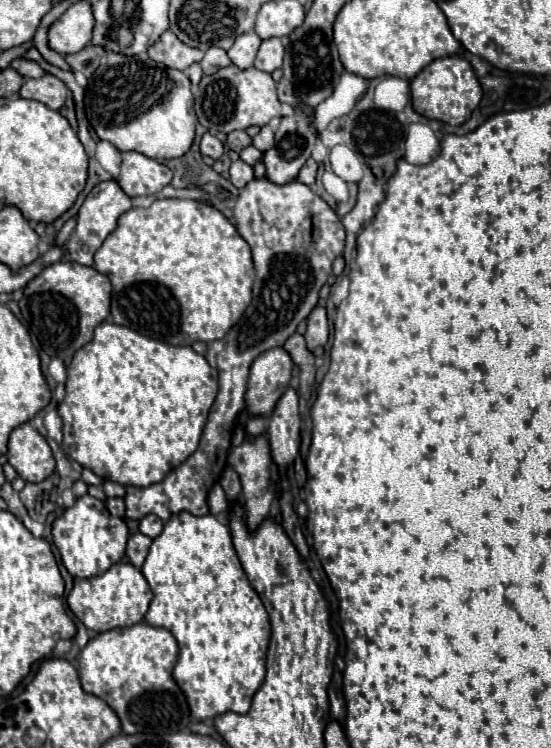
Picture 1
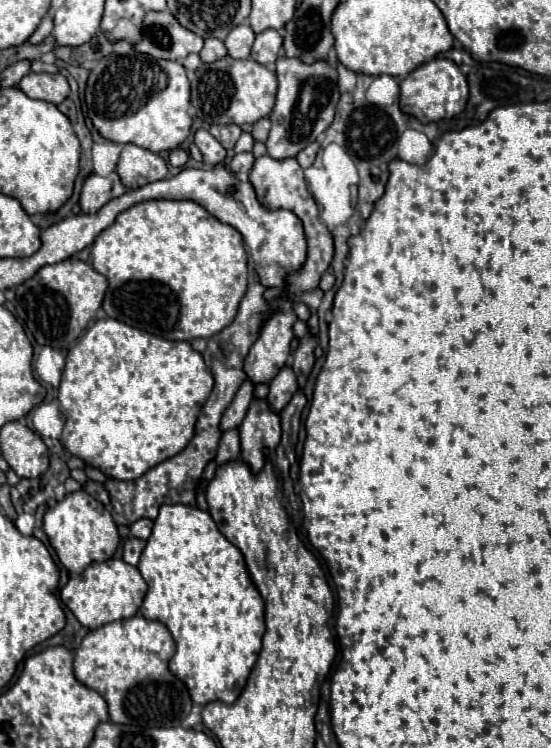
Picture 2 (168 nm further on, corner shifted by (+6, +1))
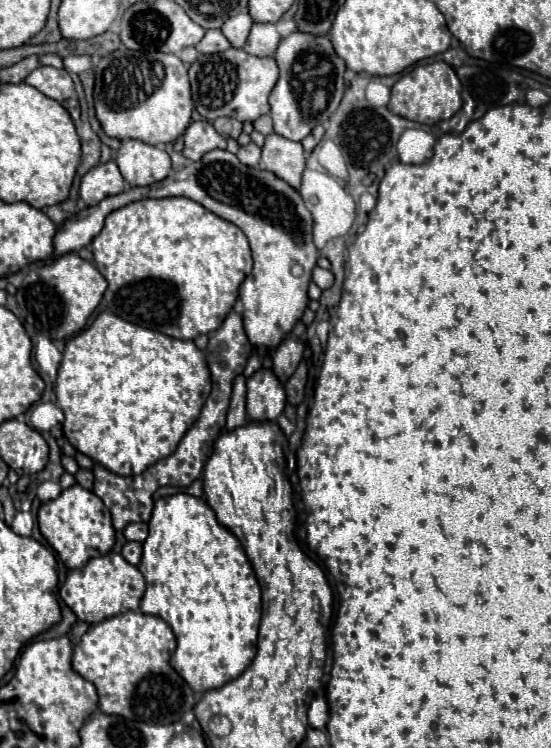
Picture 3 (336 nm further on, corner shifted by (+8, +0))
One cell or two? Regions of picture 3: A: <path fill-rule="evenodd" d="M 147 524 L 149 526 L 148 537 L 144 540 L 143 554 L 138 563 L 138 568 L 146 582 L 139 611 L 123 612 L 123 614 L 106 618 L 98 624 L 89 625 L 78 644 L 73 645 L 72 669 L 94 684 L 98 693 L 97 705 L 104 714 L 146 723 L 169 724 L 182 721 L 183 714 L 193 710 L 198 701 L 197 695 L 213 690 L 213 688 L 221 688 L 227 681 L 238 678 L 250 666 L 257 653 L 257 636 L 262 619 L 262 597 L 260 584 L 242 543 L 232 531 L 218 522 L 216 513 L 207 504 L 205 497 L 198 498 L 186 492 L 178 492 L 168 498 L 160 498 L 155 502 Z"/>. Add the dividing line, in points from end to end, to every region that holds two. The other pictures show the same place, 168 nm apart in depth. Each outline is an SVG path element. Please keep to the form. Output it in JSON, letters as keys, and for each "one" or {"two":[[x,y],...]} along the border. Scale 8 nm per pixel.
{"A":{"two":[[139,611],[158,615],[171,628],[176,644],[169,657],[169,663],[197,694]]}}

